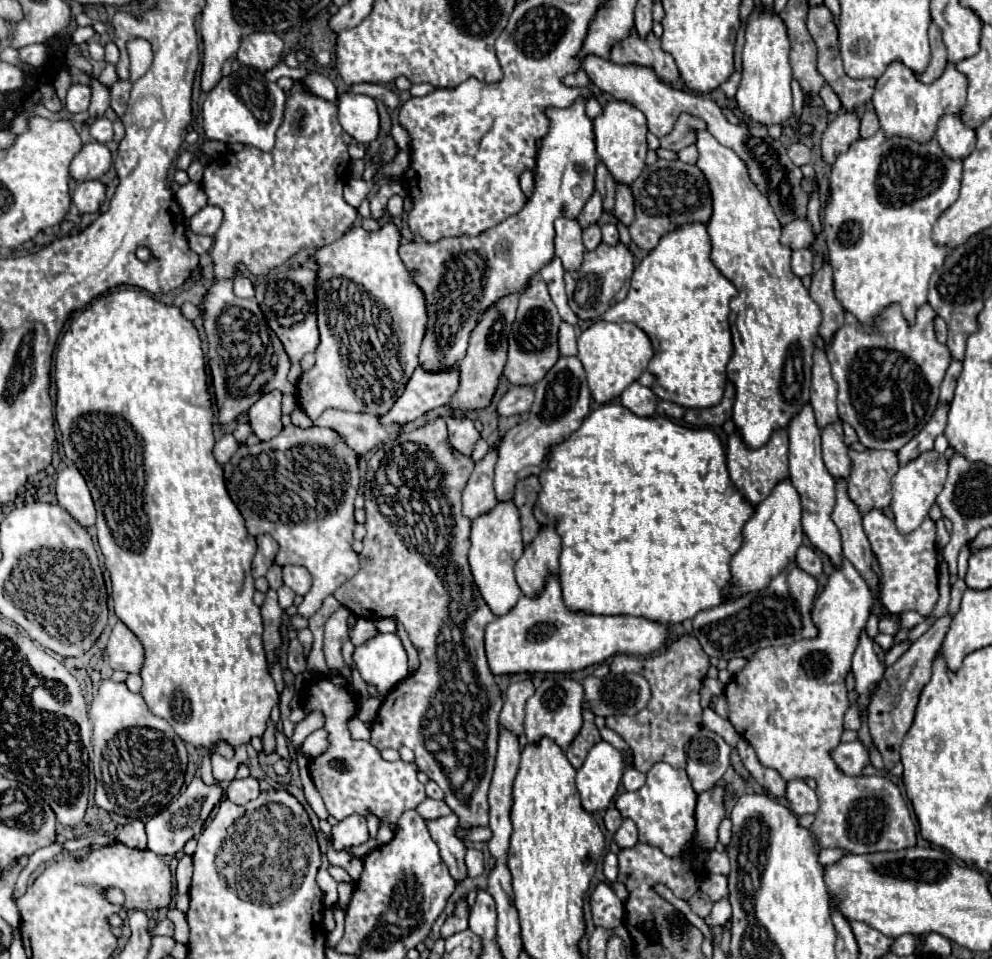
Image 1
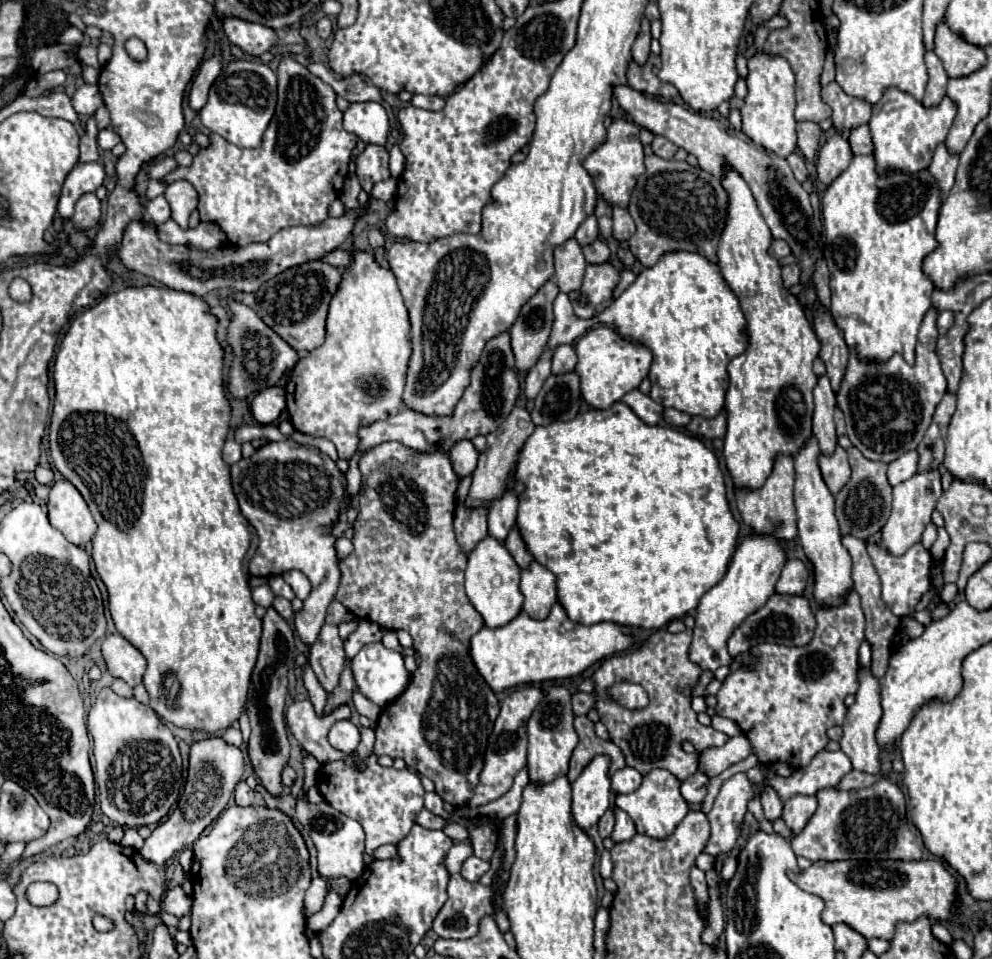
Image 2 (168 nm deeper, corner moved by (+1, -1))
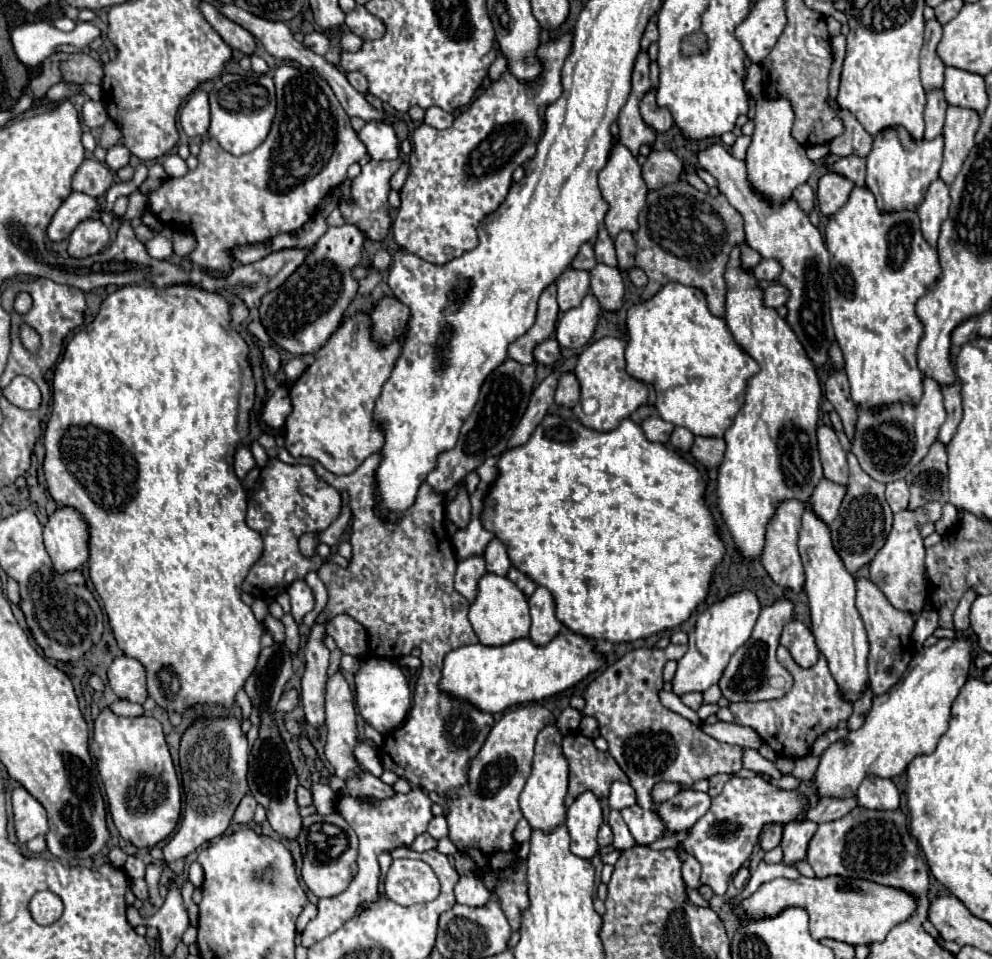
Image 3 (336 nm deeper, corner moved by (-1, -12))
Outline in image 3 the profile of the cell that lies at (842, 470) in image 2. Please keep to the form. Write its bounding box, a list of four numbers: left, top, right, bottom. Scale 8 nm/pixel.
[810,477,846,525]

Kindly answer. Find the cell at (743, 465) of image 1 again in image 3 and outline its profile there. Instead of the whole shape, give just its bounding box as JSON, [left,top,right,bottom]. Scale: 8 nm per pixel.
[762,499,804,591]

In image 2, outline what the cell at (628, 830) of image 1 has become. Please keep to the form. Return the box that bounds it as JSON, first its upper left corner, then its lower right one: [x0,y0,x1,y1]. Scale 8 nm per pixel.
[612,808,636,842]

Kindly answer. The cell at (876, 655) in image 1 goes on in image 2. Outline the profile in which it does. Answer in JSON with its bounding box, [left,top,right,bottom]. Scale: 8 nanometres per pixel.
[840,668,882,774]

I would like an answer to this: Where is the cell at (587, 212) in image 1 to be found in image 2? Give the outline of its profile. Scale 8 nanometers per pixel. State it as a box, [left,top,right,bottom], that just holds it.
[576,216,598,246]

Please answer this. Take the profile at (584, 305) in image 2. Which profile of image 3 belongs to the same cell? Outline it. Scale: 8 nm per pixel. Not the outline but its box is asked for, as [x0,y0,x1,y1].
[554,293,602,349]

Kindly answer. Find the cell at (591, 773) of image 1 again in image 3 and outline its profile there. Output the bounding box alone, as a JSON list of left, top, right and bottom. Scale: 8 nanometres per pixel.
[566,791,602,859]

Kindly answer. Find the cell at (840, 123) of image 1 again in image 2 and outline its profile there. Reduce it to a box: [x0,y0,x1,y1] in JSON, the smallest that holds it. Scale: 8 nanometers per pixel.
[818,134,854,186]

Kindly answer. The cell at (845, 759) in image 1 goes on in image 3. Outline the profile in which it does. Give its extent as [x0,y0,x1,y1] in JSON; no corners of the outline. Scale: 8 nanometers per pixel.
[684,777,808,895]

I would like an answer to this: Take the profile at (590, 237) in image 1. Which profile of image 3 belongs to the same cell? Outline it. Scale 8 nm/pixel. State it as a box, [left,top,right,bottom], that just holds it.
[590,263,624,311]

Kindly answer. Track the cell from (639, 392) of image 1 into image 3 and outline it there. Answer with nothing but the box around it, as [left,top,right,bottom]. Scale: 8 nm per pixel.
[640,415,674,443]

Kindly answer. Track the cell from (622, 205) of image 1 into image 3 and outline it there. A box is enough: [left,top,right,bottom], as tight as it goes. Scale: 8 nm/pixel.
[614,231,636,269]

